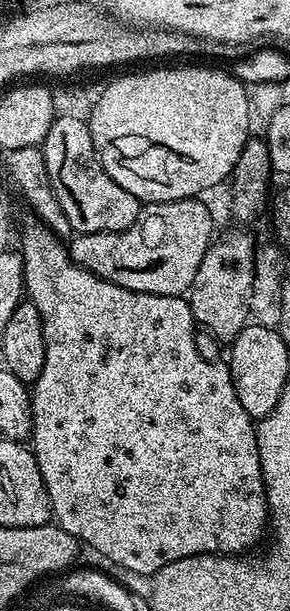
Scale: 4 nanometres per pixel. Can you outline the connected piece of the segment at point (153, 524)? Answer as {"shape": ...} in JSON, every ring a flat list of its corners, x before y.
{"shape":[[26,214,22,220,20,253,25,295,29,303,40,310,44,326,44,370,33,384,30,397,34,419,32,451,40,466,40,478,44,478,44,486,48,490,53,523,75,536,85,547,87,544,92,551,99,552,104,559,143,578,153,576,155,572,180,558,249,553,249,548,268,532,266,487,262,477,256,424,244,410,244,406,240,406,240,398,236,398,236,386,230,377,229,367,222,362,204,362,204,358,200,358,196,351,196,321,189,299,128,290,92,274,71,258,69,247,33,214]]}

